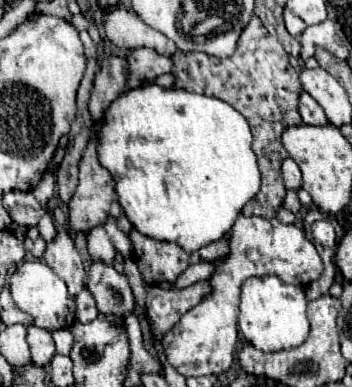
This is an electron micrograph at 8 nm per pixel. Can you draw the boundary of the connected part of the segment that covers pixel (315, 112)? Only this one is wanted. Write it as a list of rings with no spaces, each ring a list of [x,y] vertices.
[[[305,90],[299,94],[299,114],[301,114],[305,124],[323,126],[327,122],[327,116],[325,116],[323,108]]]

